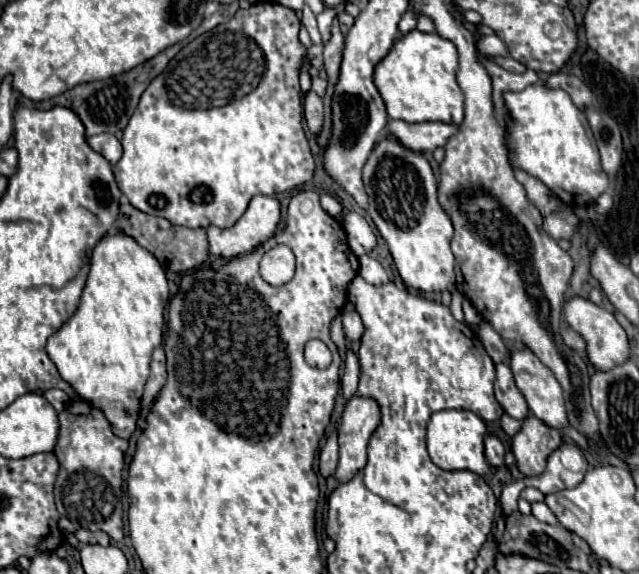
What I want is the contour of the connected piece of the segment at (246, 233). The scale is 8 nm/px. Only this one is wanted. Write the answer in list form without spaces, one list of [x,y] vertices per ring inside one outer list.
[[[255,195],[249,201],[247,211],[243,213],[243,217],[227,229],[219,229],[219,227],[209,227],[207,235],[209,235],[209,251],[211,255],[217,257],[225,257],[225,259],[233,259],[237,255],[249,253],[253,251],[257,245],[261,245],[265,239],[273,237],[273,233],[277,231],[281,221],[281,203],[275,197],[267,197],[267,195]]]

